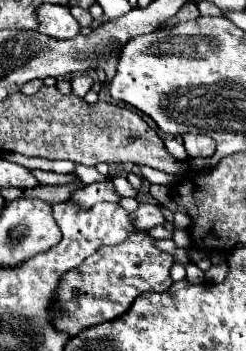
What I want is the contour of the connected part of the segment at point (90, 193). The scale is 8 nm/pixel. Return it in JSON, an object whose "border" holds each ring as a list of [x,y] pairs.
{"border":[[[101,181],[101,183],[91,183],[91,185],[85,185],[81,191],[75,191],[71,195],[73,201],[77,201],[79,205],[83,207],[93,207],[95,203],[101,203],[101,201],[111,201],[111,203],[119,203],[119,195],[109,181]]]}

